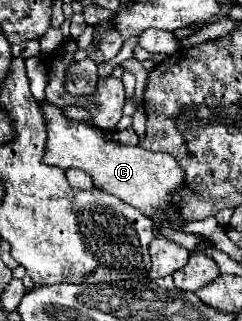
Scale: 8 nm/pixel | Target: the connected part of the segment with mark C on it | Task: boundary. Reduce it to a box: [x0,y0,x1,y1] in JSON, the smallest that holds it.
[39,101,183,227]

